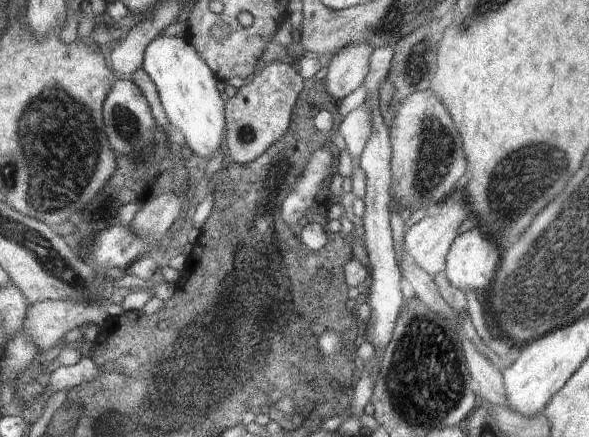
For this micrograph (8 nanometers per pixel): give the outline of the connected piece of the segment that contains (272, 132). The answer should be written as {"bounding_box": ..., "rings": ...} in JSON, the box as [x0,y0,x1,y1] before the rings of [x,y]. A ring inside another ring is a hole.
{"bounding_box":[225,61,304,164],"rings":[[[276,61],[255,73],[250,81],[246,81],[238,89],[235,96],[228,98],[225,103],[226,159],[238,164],[256,160],[287,131],[295,102],[304,88],[303,80],[302,75],[296,72],[294,64]]]}

